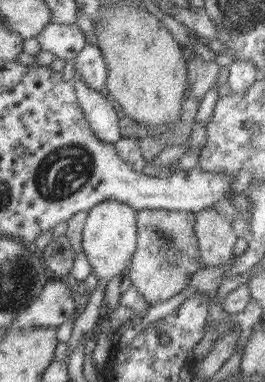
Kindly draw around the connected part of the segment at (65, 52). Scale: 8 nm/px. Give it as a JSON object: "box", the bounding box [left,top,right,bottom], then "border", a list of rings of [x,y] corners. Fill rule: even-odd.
{"box":[37,22,87,61],"border":[[[48,22],[37,35],[42,50],[51,51],[58,59],[74,61],[87,44],[84,32],[78,24]]]}

